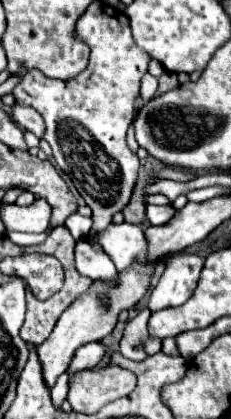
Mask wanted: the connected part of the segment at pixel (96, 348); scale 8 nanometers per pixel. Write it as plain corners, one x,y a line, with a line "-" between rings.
92,342
92,344
86,344
86,346
82,346
80,350
76,350
76,354
74,354
74,358
72,358
72,364
70,364
70,368
68,368
70,378
72,378
74,372
78,372
78,370
96,366
96,364
104,358
104,354
106,354
106,346
100,344
100,342

